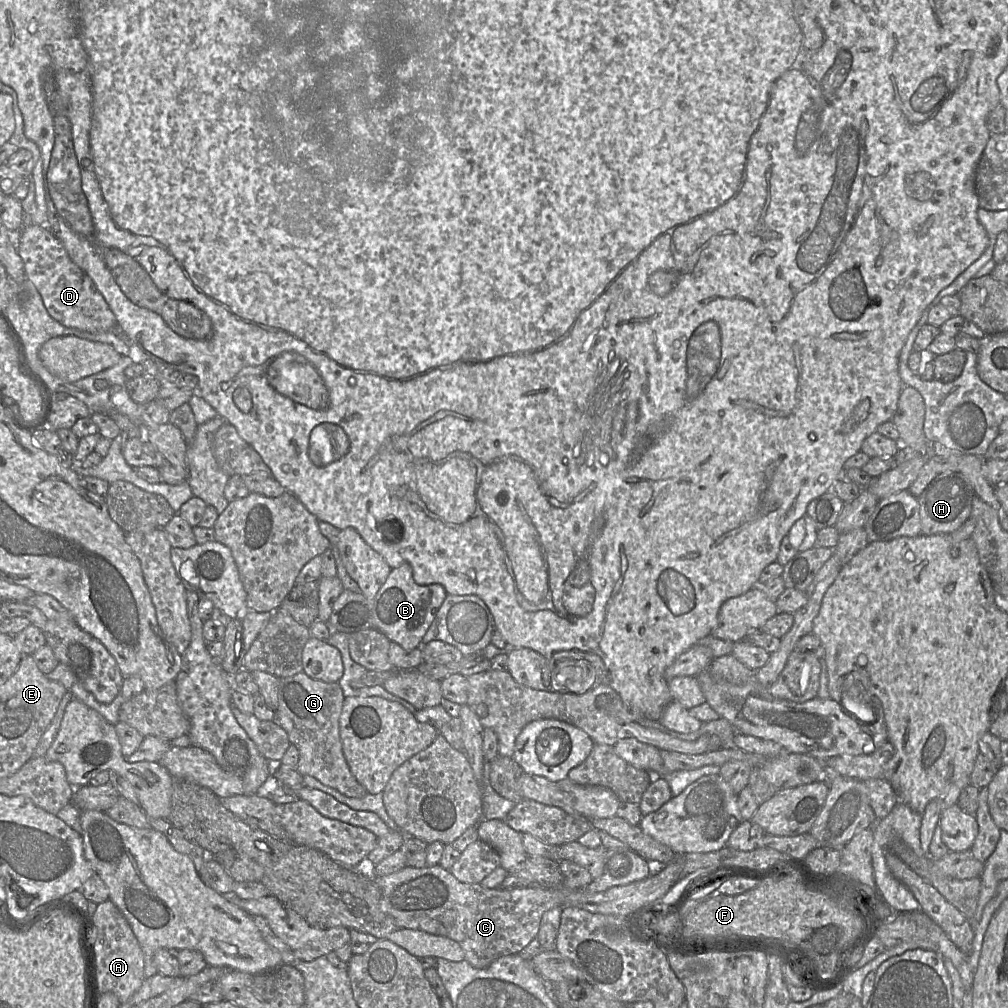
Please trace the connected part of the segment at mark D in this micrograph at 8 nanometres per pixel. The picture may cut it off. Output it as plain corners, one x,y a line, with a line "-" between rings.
24,225
15,240
26,279
36,287
53,319
66,327
91,333
118,330
115,314
93,280
70,259
63,244
46,225

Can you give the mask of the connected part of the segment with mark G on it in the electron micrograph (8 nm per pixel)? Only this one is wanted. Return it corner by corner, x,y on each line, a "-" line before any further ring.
303,671
279,679
275,722
287,733
299,752
296,766
302,776
309,775
350,798
362,798
368,792
352,775
345,760
339,733
339,719
345,696
338,682
315,680

